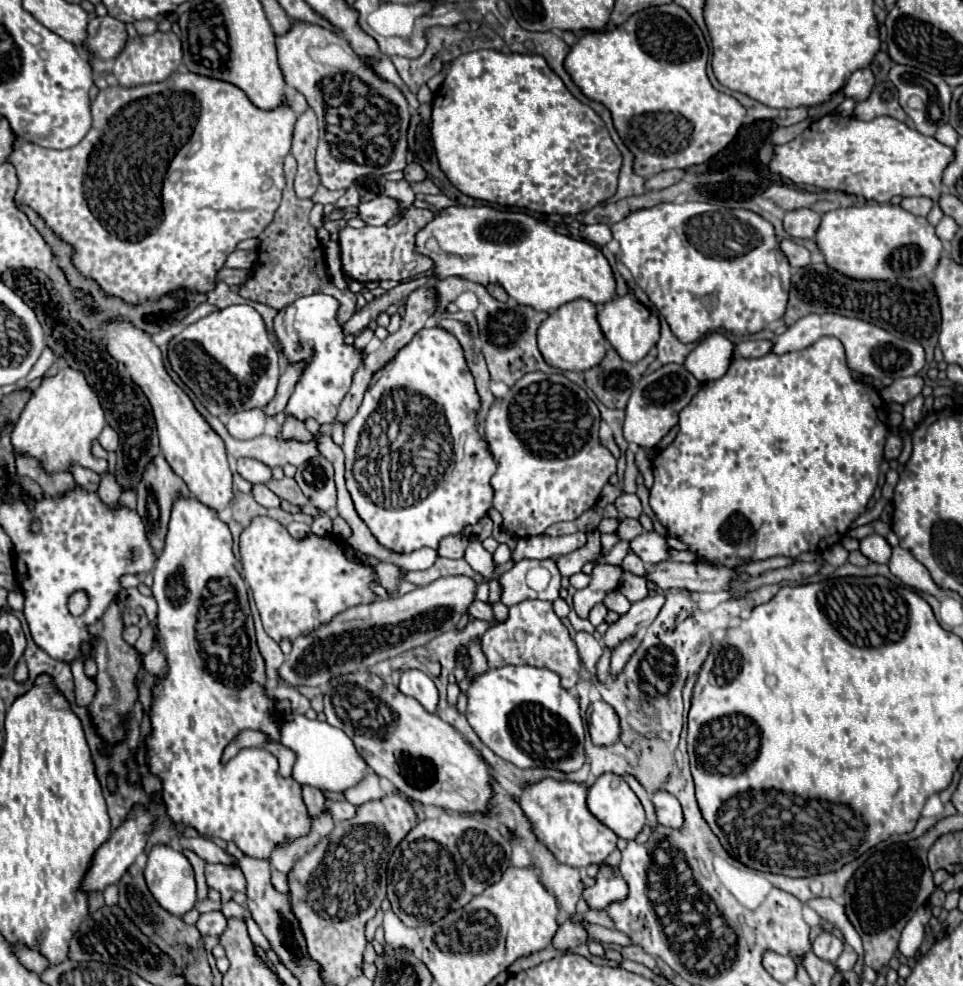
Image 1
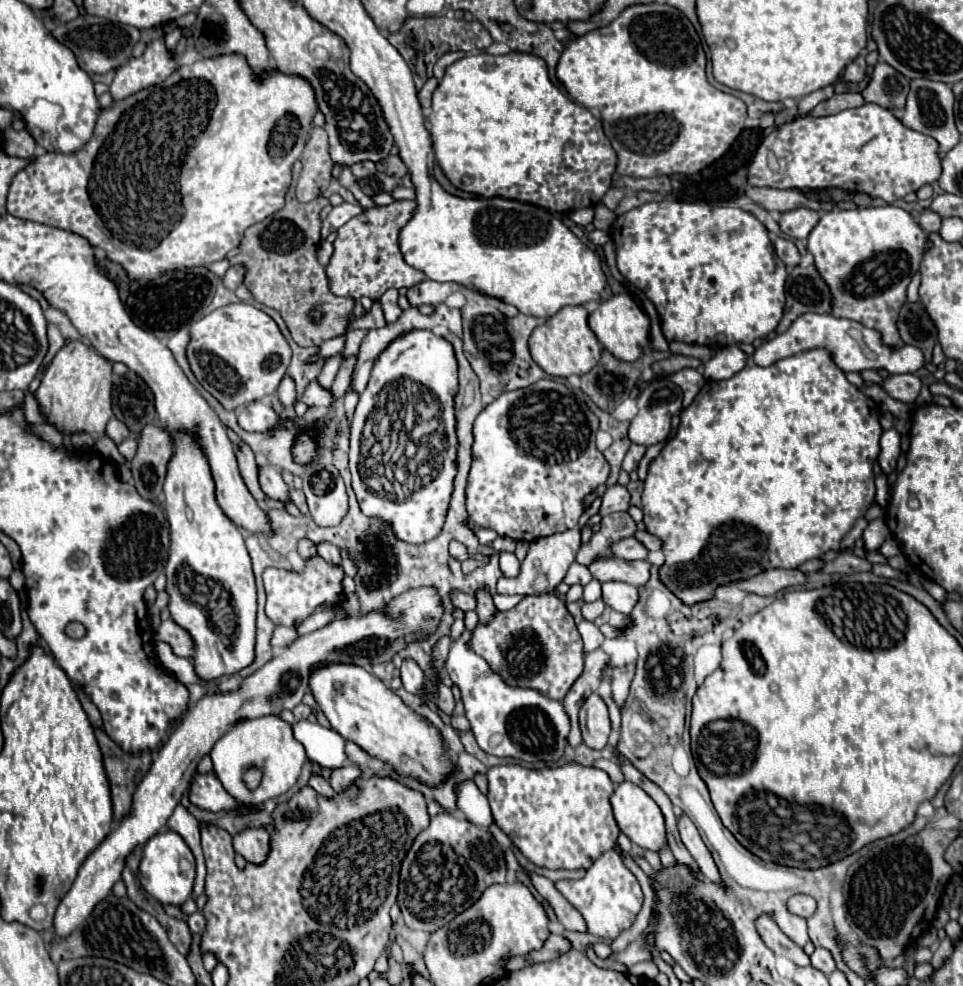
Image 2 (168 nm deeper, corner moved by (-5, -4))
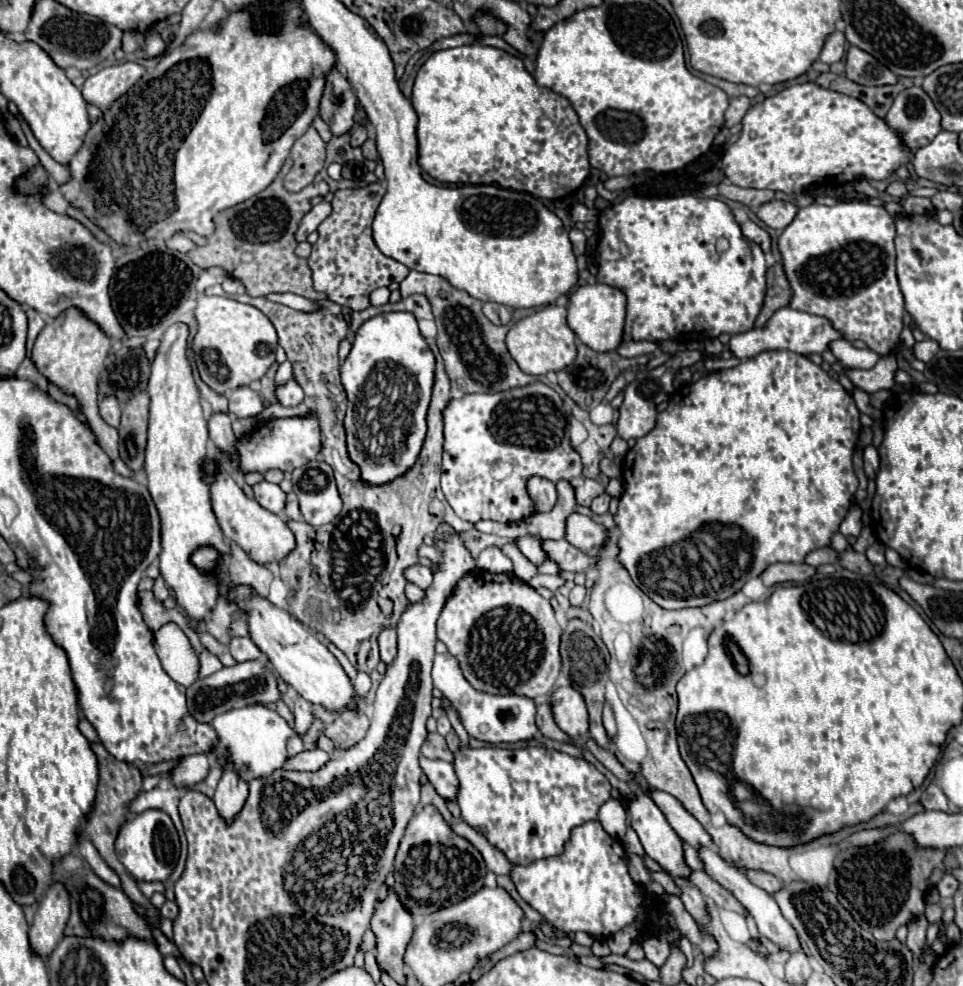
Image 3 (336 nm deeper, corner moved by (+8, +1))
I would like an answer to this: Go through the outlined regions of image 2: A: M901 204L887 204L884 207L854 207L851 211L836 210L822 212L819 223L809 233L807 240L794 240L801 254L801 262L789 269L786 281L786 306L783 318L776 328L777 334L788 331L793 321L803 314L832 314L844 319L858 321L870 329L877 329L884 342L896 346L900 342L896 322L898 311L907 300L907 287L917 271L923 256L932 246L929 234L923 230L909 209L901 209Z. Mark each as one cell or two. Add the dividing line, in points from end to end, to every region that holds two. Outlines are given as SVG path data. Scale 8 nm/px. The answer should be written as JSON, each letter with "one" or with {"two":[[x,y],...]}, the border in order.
{"A":{"two":[[806,240],[805,246],[812,255],[814,266],[831,292],[832,313]]}}

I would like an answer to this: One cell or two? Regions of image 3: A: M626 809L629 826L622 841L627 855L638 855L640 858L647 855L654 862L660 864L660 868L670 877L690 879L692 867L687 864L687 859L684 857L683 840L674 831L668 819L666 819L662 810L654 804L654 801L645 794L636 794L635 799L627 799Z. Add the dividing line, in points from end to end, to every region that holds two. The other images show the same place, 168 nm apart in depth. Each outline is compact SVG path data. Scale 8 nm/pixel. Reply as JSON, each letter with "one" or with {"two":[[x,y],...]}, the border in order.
{"A":{"two":[[630,824],[636,832],[646,854]]}}

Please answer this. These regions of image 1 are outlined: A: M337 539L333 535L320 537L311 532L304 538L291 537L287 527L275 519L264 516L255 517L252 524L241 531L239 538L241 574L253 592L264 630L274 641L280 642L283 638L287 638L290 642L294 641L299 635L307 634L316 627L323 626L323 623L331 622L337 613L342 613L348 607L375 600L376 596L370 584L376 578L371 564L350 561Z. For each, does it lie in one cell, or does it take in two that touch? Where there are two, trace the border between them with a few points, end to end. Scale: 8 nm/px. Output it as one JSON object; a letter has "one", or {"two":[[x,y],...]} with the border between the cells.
{"A":"one"}

